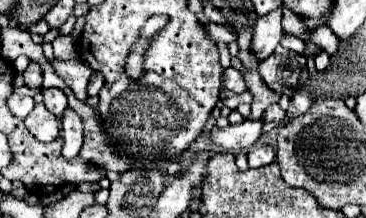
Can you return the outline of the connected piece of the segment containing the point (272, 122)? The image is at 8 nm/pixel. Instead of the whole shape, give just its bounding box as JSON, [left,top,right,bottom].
[263,104,287,134]

